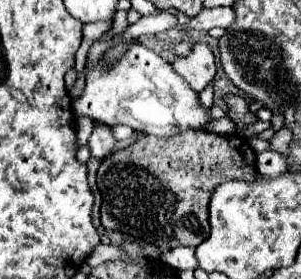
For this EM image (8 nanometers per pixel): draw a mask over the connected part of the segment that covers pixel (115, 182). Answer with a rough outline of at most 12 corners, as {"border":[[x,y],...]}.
{"border":[[141,136],[99,166],[101,222],[161,250],[209,236],[251,180],[239,136]]}

